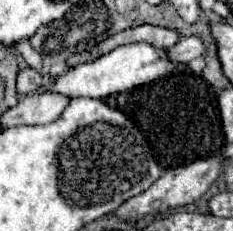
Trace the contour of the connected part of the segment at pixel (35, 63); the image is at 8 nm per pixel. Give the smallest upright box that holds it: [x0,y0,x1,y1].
[16,39,42,71]

